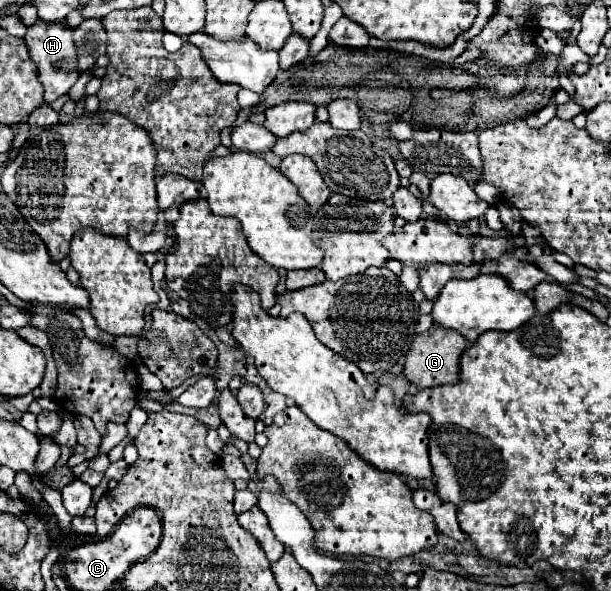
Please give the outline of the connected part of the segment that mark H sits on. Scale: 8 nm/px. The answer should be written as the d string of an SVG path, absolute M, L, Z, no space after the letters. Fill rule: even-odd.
M37 21L35 25L27 27L25 43L29 47L29 55L31 55L33 63L37 65L39 81L45 87L45 101L53 103L55 99L65 95L79 79L77 53L75 53L75 45L73 45L73 29L65 27L65 21L61 25L45 25L43 21Z

